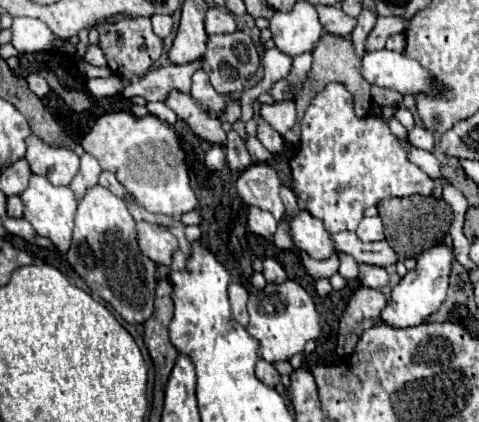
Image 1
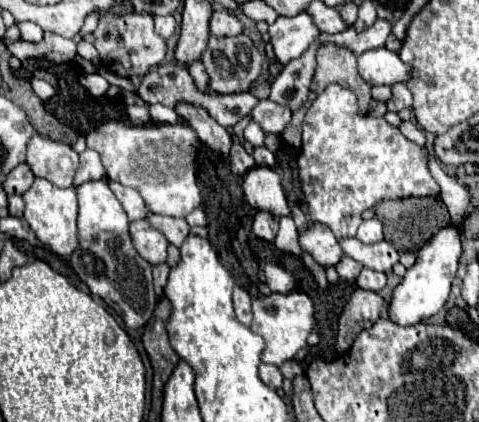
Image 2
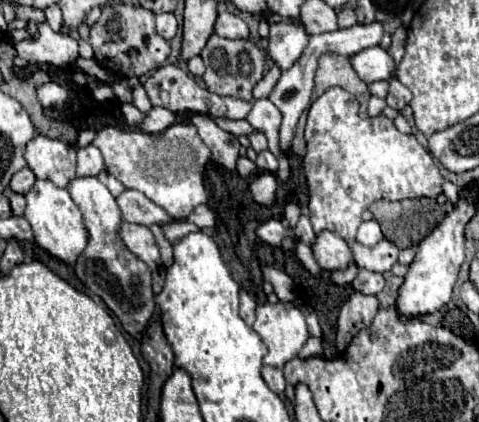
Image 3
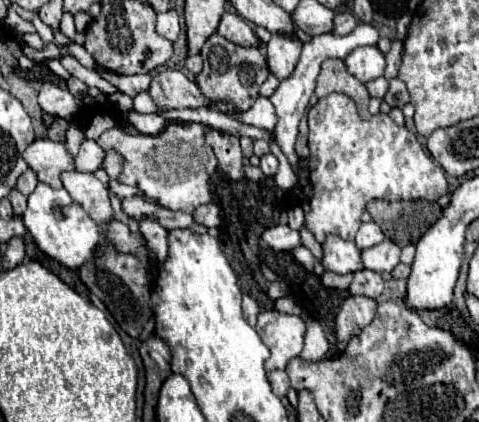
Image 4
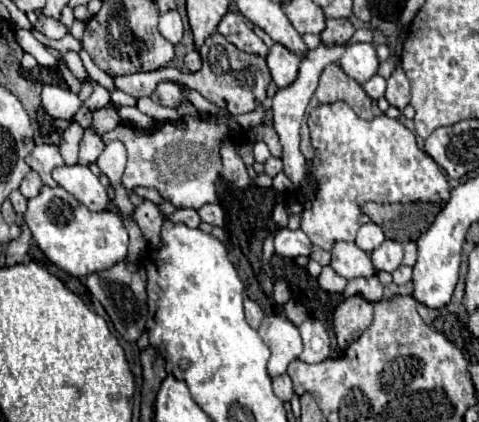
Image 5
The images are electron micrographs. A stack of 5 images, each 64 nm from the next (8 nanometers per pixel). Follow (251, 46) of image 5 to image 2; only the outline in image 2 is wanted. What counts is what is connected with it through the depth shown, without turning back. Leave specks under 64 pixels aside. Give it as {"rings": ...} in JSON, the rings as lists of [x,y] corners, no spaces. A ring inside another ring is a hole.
{"rings":[[[216,10],[210,20],[210,32],[216,36],[238,36],[244,32],[244,26],[228,10]]]}

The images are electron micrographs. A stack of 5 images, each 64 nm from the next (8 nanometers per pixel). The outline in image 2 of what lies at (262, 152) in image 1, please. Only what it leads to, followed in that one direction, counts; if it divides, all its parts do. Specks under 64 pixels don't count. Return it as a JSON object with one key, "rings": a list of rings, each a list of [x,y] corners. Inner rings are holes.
{"rings":[[[256,148],[254,160],[256,160],[256,166],[270,166],[270,168],[276,166],[276,156],[268,148]]]}

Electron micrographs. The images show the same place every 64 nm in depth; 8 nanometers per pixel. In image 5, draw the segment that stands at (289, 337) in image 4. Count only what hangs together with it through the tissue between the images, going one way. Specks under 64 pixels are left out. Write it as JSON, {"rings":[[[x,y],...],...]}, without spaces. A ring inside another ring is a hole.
{"rings":[[[266,316],[258,330],[264,344],[270,348],[268,374],[282,376],[292,360],[302,352],[302,340],[298,328],[284,316]]]}

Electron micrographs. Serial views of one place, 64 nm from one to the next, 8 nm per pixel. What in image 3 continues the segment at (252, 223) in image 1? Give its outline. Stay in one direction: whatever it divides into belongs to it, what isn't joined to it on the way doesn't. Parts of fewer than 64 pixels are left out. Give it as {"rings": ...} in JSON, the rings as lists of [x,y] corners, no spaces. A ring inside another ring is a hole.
{"rings":[[[268,220],[268,222],[260,224],[256,234],[258,234],[260,240],[268,242],[270,246],[282,246],[284,238],[288,236],[288,228],[282,222],[278,222],[278,220]]]}

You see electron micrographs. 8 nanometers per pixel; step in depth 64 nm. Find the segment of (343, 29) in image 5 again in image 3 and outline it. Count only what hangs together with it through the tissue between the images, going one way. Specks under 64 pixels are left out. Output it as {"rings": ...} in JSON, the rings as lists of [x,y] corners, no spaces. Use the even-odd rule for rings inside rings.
{"rings":[[[342,8],[338,10],[338,24],[340,28],[350,28],[356,24],[356,14],[352,8]]]}

